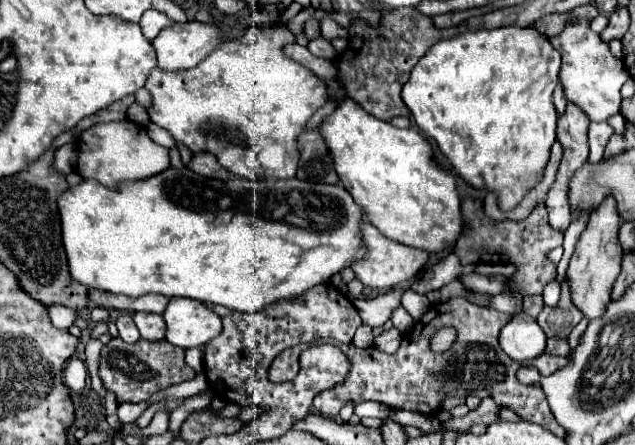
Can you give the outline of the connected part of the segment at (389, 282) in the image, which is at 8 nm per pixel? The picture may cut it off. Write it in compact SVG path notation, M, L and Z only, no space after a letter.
M366 223L362 225L362 239L366 241L370 253L366 253L366 261L360 261L358 265L352 265L356 277L372 289L392 289L392 287L400 287L406 281L410 281L428 261L428 253L426 251L418 251L418 249L410 249L402 243L390 241L386 239L374 225Z

